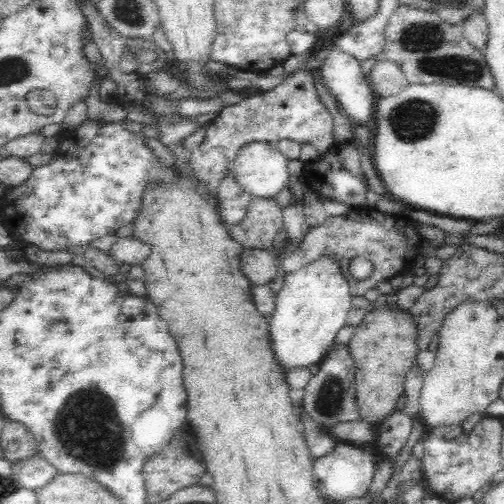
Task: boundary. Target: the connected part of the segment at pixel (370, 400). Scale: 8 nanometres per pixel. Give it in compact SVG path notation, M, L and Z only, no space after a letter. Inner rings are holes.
M397 308L373 309L355 326L349 347L355 364L353 401L359 422L378 427L396 408L397 399L404 393L407 370L420 351L415 338L415 324L407 311Z

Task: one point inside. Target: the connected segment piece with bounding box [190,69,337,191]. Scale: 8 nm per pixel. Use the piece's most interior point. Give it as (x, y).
(293, 110)

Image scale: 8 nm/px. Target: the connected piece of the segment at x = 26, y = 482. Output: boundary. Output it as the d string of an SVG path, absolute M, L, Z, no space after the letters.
M38 452L12 462L11 471L19 484L30 490L44 486L57 474L57 471Z

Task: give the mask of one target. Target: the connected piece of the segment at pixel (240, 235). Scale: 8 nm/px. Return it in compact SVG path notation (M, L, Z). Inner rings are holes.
M253 197L245 218L230 225L232 237L252 249L272 249L283 228L282 207L274 200Z

